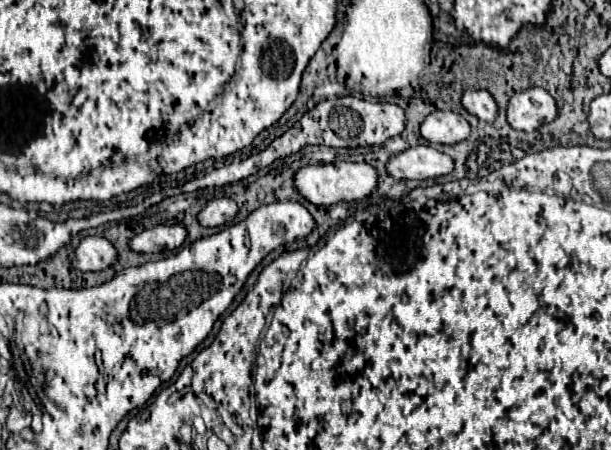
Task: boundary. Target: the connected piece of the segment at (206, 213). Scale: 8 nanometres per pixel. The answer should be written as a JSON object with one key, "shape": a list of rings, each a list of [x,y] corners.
{"shape":[[[213,198],[199,212],[197,220],[201,226],[223,226],[235,218],[237,210],[239,208],[231,198]]]}

